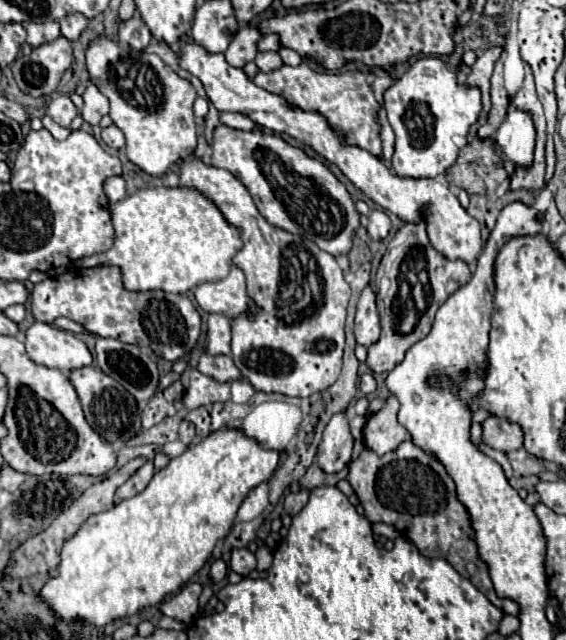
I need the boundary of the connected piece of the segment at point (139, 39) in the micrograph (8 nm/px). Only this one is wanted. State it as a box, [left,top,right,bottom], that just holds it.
[119,17,151,51]

